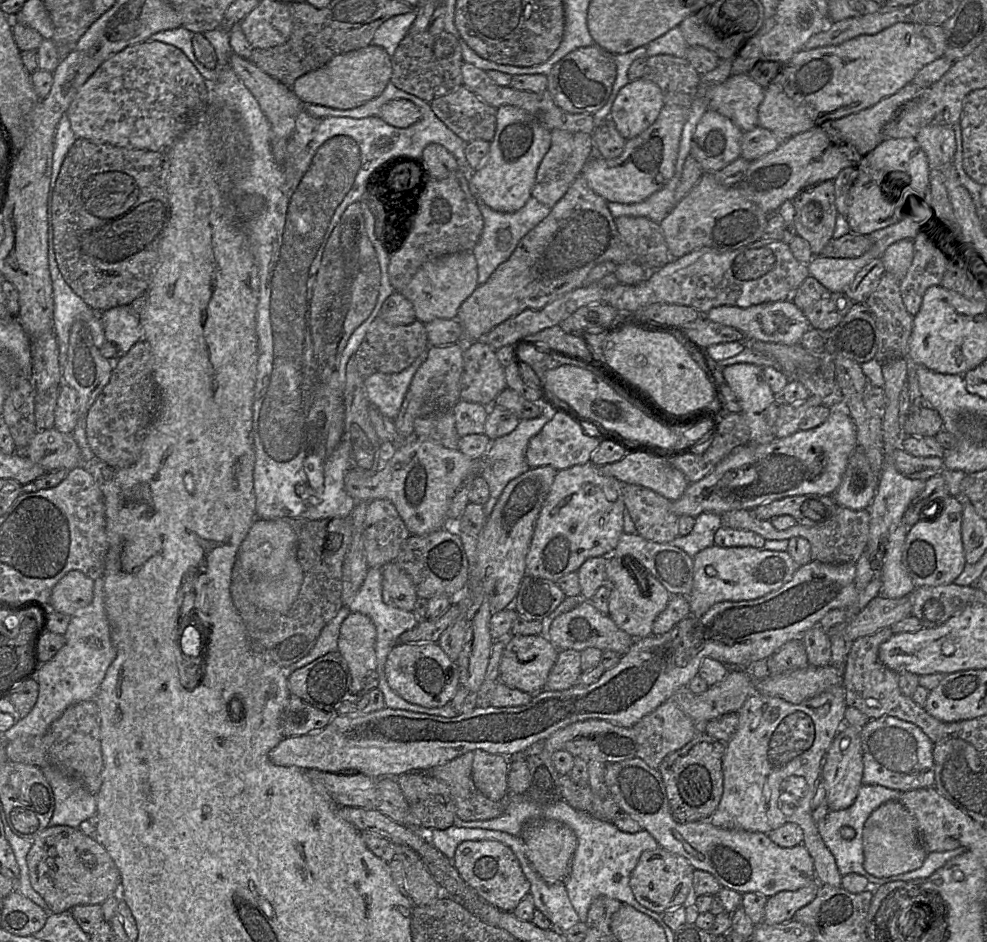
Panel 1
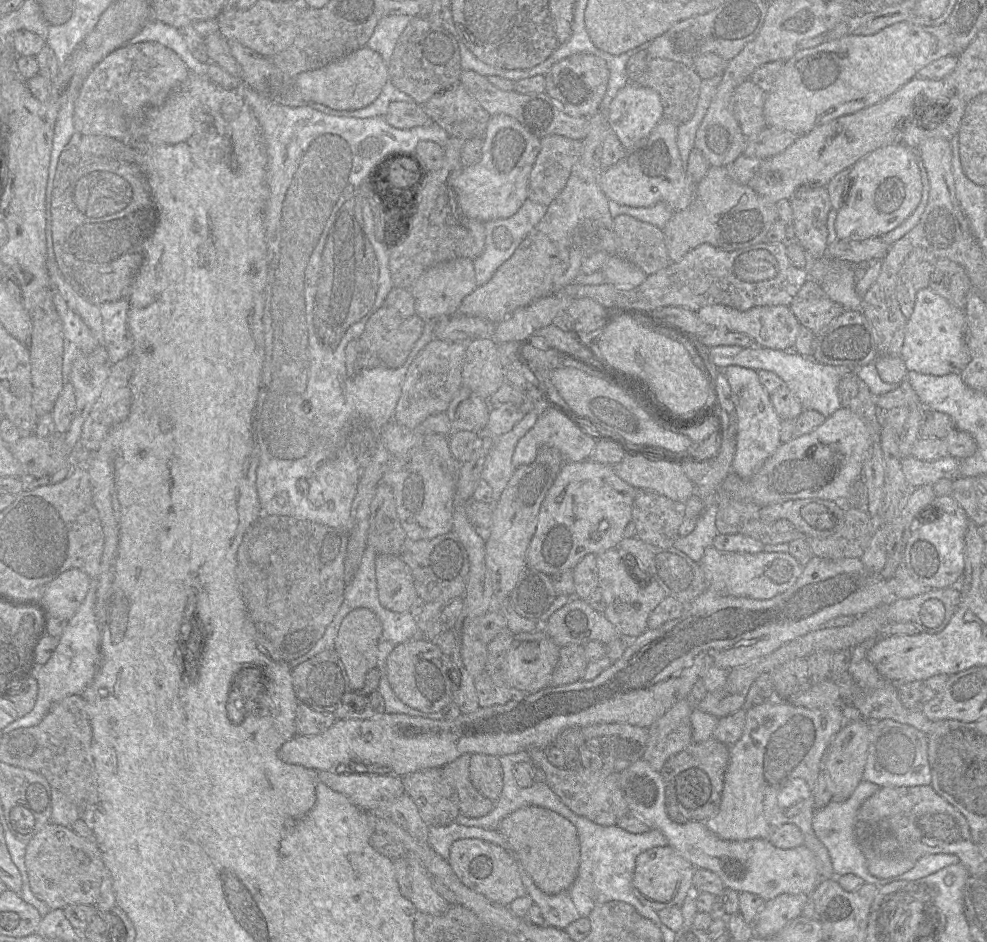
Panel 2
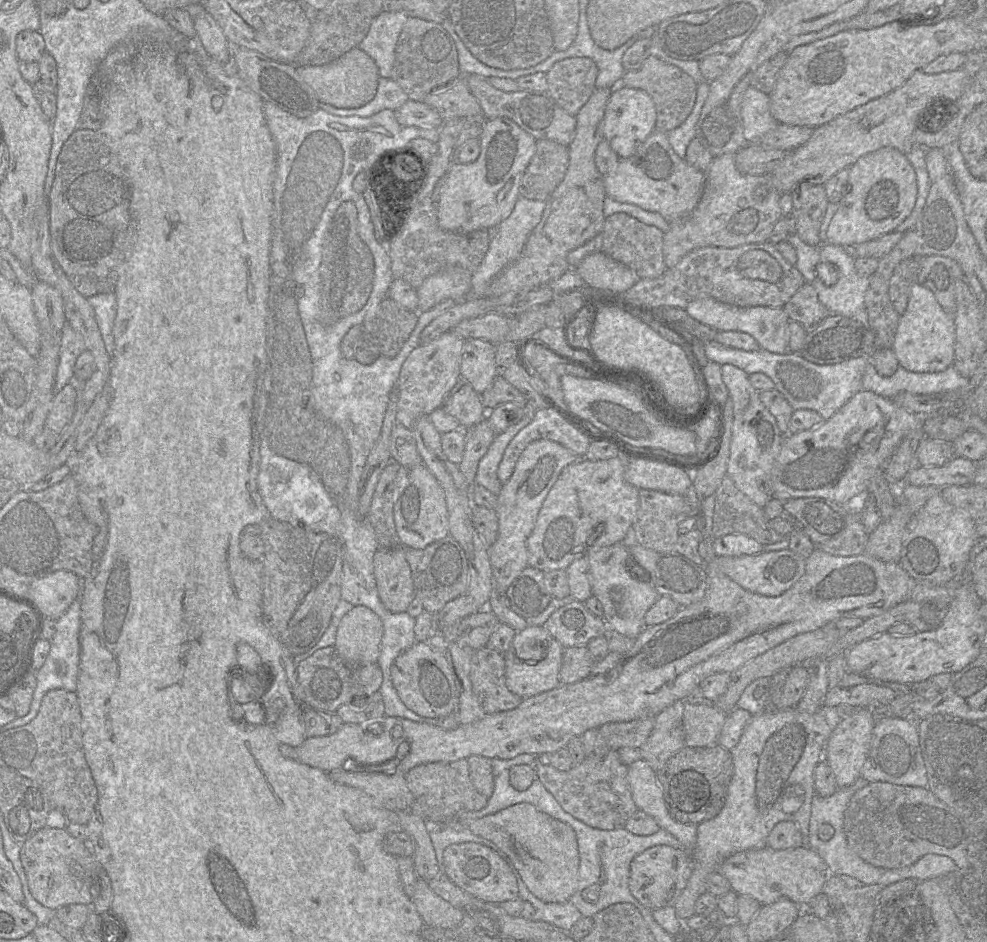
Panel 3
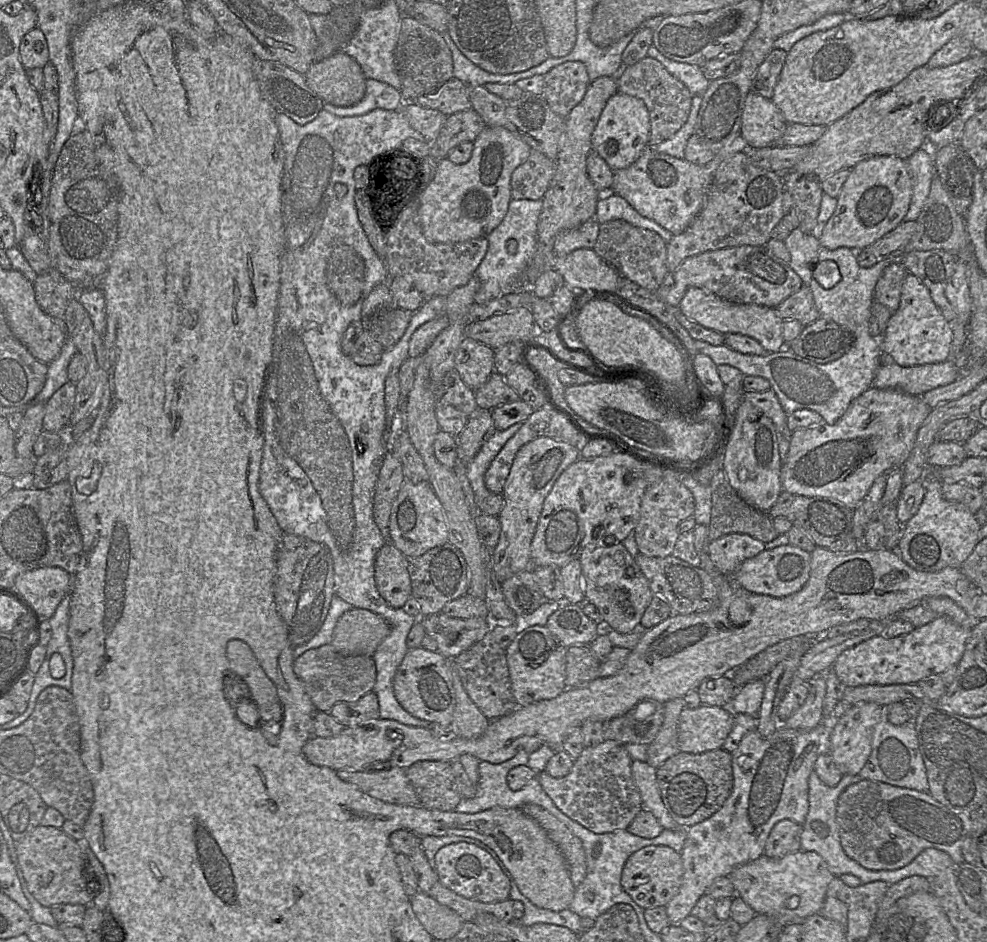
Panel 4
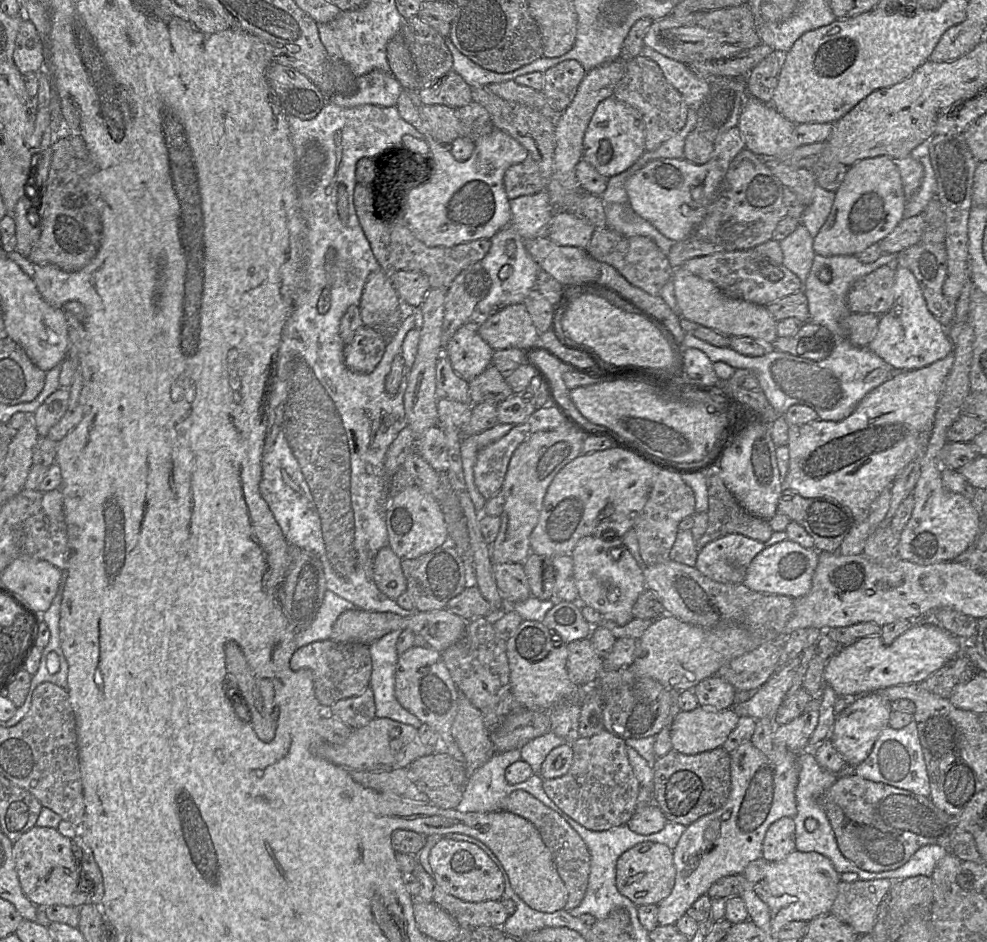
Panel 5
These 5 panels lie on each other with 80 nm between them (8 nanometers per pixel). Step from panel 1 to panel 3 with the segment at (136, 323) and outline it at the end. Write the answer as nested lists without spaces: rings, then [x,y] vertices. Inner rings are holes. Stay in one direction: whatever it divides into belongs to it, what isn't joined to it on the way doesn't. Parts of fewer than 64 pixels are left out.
[[[115,293],[97,294],[88,297],[87,300],[94,309],[106,351],[111,358],[114,352],[113,325],[117,312]]]

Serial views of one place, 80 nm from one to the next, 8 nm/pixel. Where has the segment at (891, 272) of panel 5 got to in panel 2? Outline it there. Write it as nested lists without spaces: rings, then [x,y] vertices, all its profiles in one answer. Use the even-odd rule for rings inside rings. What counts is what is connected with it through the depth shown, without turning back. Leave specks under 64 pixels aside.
[[[924,248],[913,249],[903,261],[896,280],[896,297],[902,314],[910,318],[916,294],[929,286],[938,258]]]

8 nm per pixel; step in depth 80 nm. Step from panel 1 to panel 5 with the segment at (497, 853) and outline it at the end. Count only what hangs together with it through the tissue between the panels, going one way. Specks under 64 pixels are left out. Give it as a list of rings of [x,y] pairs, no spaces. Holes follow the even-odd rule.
[[[444,837],[431,849],[428,861],[436,885],[445,893],[471,903],[503,899],[505,884],[501,871],[489,856],[474,844]]]

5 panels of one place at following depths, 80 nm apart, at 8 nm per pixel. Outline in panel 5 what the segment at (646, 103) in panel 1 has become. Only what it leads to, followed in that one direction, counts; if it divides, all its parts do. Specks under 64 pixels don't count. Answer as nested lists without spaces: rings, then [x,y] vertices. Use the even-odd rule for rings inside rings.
[[[609,97],[596,108],[583,138],[582,159],[596,171],[610,178],[631,167],[645,152],[645,125],[633,107]]]

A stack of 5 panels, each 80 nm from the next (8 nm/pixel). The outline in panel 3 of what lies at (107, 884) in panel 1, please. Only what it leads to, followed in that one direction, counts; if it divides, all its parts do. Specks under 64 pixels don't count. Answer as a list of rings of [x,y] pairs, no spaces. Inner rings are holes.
[[[43,827],[19,844],[29,891],[37,902],[53,911],[69,904],[92,907],[99,895],[100,863],[87,841],[72,837],[66,829]]]

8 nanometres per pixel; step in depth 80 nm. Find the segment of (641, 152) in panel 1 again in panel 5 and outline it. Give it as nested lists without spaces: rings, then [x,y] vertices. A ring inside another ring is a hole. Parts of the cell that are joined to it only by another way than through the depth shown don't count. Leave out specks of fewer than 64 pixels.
[[[737,127],[719,135],[713,153],[705,164],[697,165],[684,158],[656,159],[648,162],[626,182],[628,205],[673,242],[688,238],[703,220],[733,158],[745,148]]]

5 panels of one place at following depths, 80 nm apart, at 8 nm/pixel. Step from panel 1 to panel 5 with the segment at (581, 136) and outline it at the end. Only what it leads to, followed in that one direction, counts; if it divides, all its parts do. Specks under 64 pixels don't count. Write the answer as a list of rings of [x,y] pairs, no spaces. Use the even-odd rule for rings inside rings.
[[[530,155],[524,162],[510,166],[503,181],[509,200],[535,194],[547,187],[547,180],[542,177],[537,162]]]

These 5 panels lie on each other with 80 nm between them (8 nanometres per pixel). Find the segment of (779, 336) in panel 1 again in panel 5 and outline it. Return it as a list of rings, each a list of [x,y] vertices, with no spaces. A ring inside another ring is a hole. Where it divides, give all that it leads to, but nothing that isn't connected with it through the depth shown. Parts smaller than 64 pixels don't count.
[[[683,268],[673,270],[671,280],[679,308],[679,316],[707,328],[719,331],[729,337],[746,336],[756,339],[767,347],[778,337],[777,322],[765,306],[725,295],[711,281],[702,279]]]

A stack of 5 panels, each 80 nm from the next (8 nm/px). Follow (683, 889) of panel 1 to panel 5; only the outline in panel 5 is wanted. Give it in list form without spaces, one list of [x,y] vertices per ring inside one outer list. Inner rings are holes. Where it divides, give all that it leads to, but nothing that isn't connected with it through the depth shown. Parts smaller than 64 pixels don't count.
[[[639,843],[621,854],[616,864],[616,886],[619,893],[638,907],[657,905],[665,899],[673,889],[675,876],[673,850],[661,843]]]

